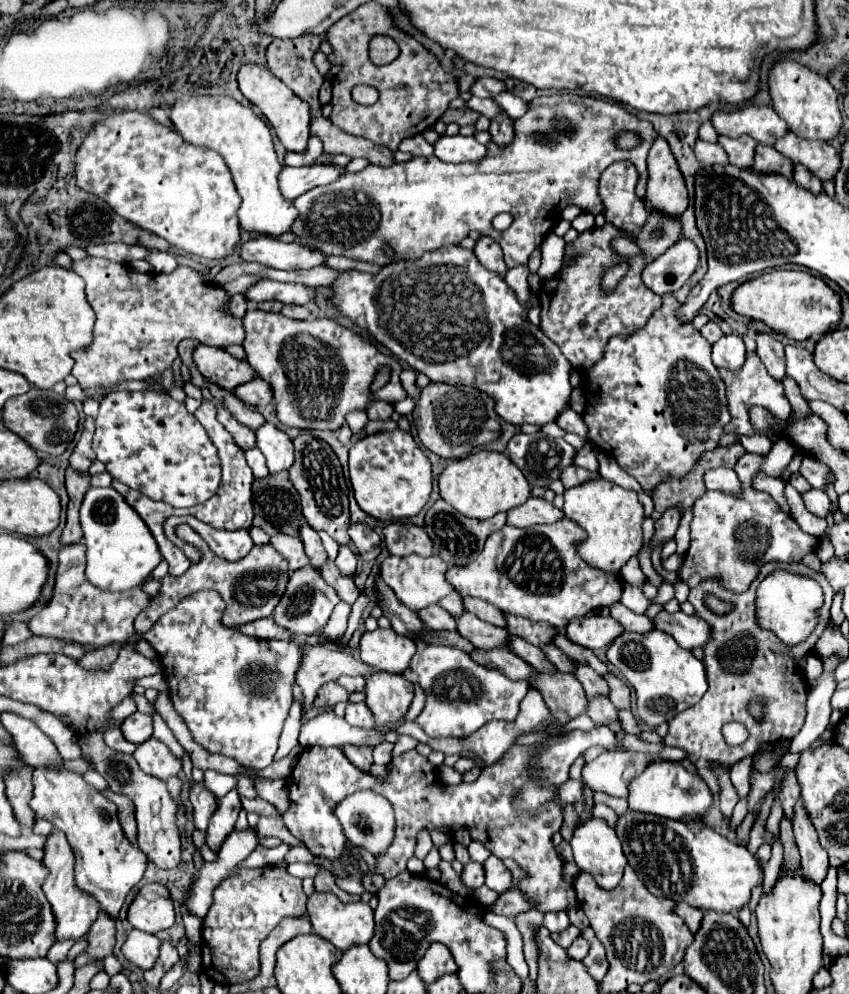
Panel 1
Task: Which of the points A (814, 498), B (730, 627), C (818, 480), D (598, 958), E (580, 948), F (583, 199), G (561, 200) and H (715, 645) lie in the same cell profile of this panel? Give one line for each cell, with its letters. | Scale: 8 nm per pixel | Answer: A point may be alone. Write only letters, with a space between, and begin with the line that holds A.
A
B H
C
D
E
F G

